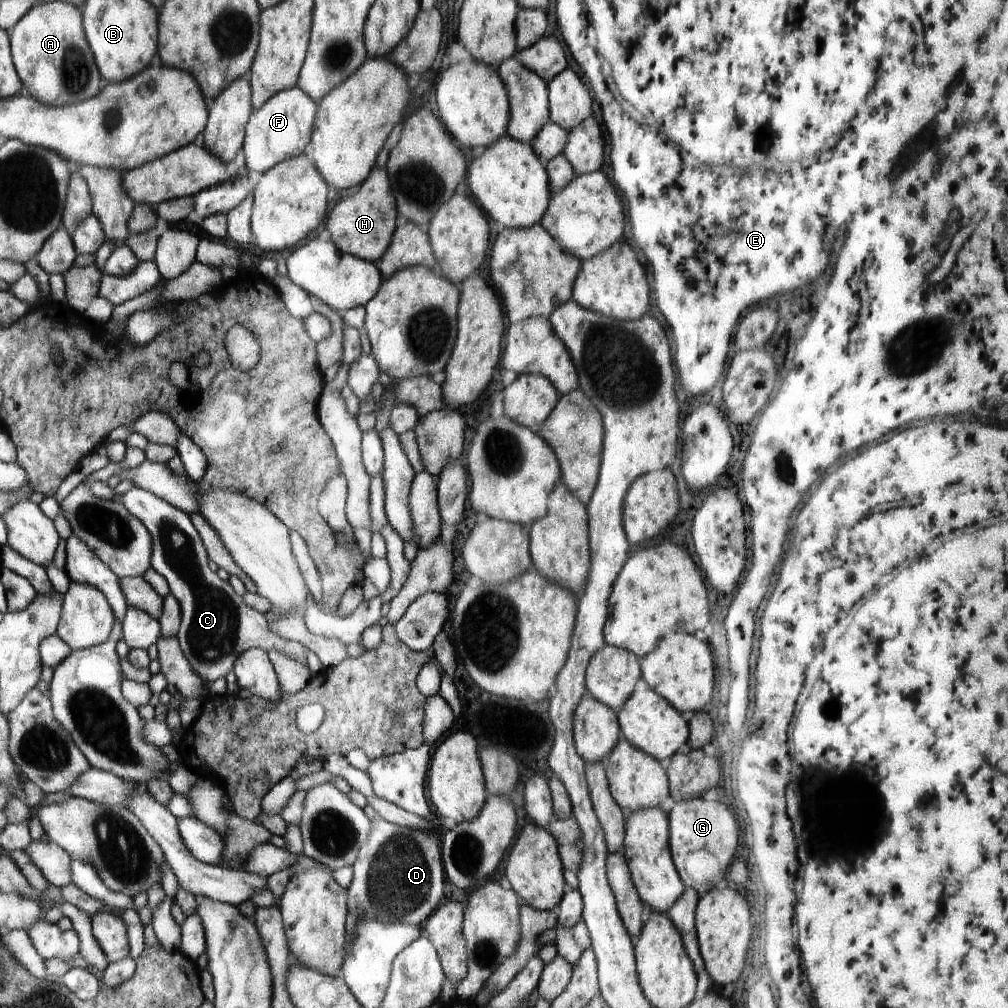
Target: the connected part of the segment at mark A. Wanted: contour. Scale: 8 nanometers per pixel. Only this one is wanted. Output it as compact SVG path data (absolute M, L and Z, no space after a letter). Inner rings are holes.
M54 1L54 2L38 2L37 5L35 5L19 22L18 24L16 24L16 26L14 26L14 28L12 28L12 34L10 34L10 45L13 48L13 58L14 58L14 66L16 66L16 72L20 72L20 80L22 80L22 84L24 84L24 86L26 86L26 88L28 89L28 91L30 91L30 94L32 95L32 97L36 100L42 101L42 102L48 102L48 105L50 106L55 106L55 107L61 107L61 106L68 106L68 105L72 105L72 104L80 104L80 102L84 102L84 100L88 100L90 98L94 98L96 97L96 94L98 94L98 92L100 92L100 80L102 80L102 78L100 78L100 70L97 68L97 62L96 62L96 58L93 56L93 52L92 49L90 48L89 42L86 40L85 37L85 30L84 30L84 21L82 20L82 15L80 12L80 8L78 8L77 6L74 6L68 2L62 2L62 1ZM50 66L52 66L52 68L54 68L54 70L56 70L56 76L58 76L58 78L60 78L60 102L58 102L58 104L50 104L50 102L54 102L54 100L50 100L50 98L42 98L42 94L38 94L38 92L42 92L42 90L44 90L44 88L40 88L40 90L38 90L38 86L36 86L36 84L34 84L34 80L36 80L36 78L40 78L40 80L42 80L42 76L40 76L40 74L34 74L34 72L38 72L38 70L40 70L40 68L42 68L42 70L50 70Z

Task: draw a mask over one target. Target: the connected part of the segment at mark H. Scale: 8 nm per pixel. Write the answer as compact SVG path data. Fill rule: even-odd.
M385 167L372 169L369 177L334 206L326 222L326 236L338 251L377 264L387 252L396 228L396 202Z

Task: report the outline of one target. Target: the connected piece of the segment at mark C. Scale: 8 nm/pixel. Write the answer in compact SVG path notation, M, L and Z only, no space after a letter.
M137 487L120 497L120 502L146 526L152 536L151 568L166 580L170 593L176 596L182 608L180 627L174 639L192 671L201 680L210 685L216 678L225 678L234 668L236 658L248 648L266 652L276 650L296 660L296 664L307 666L308 648L304 644L286 640L272 632L265 614L248 607L228 581L221 580L210 570L210 558L190 514Z

